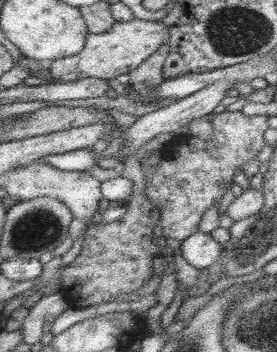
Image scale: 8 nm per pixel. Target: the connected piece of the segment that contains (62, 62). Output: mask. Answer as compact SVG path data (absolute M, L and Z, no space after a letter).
M138 20L128 22L116 21L111 29L102 34L88 33L85 47L74 56L67 56L49 62L51 77L56 83L70 82L86 77L112 80L120 74L129 74L141 62L144 62L152 53L164 43L168 43L168 27L161 20Z

